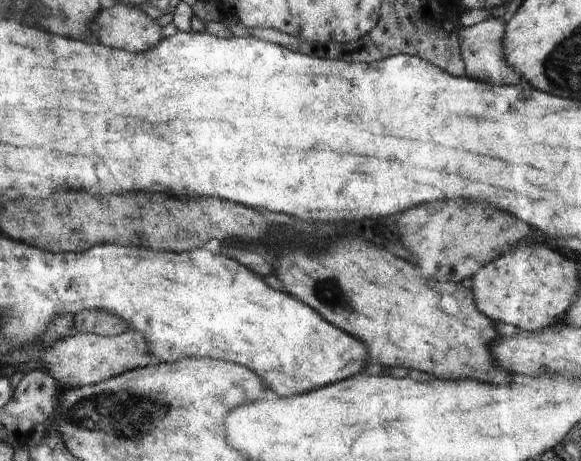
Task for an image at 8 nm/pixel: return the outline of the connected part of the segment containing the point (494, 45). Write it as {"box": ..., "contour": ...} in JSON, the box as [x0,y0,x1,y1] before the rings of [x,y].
{"box":[459,18,526,85],"contour":[[[486,18],[477,24],[459,29],[461,50],[466,62],[467,76],[480,82],[504,85],[524,85],[526,82],[516,74],[515,67],[507,61],[506,51],[503,47],[504,20],[500,18]]]}

